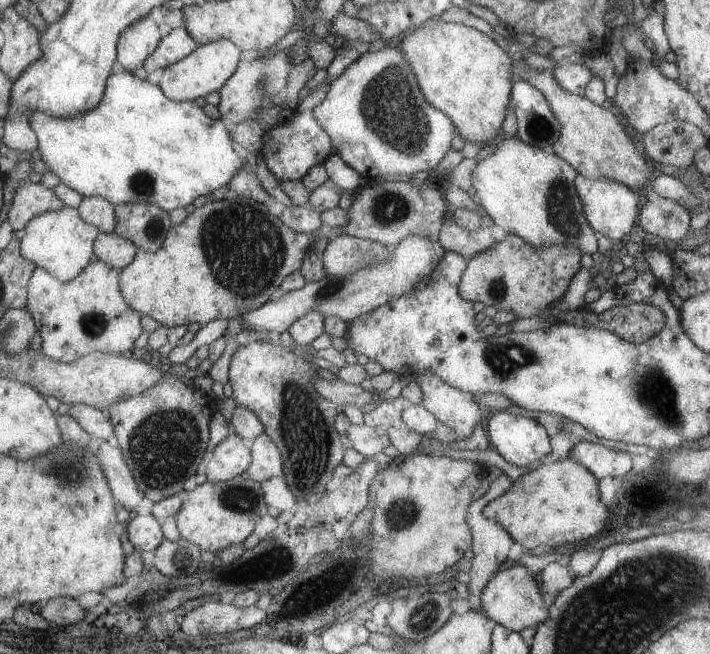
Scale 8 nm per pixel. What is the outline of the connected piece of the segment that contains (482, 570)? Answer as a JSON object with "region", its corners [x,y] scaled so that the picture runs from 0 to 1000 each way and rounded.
{"region":[[[711,723],[704,725],[694,734],[693,743],[680,760],[675,760],[672,765],[666,766],[659,780],[659,792],[656,798],[665,809],[665,844],[666,853],[663,856],[662,867],[662,887],[656,893],[659,899],[658,917],[661,930],[663,934],[677,933],[676,927],[676,908],[679,899],[686,893],[686,888],[697,878],[703,869],[708,867],[708,862],[714,859],[711,853],[714,850],[714,841],[717,835],[723,832],[724,826],[718,821],[718,817],[707,806],[703,800],[694,798],[693,795],[685,794],[677,780],[680,775],[694,763],[706,758],[717,745],[721,742],[720,732],[711,726]]]}

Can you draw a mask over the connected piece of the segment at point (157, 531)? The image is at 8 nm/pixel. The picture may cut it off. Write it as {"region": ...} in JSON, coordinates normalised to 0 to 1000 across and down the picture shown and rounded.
{"region":[[[193,786],[179,803],[177,817],[182,829],[194,835],[197,843],[218,841],[230,824],[225,800],[213,786]]]}

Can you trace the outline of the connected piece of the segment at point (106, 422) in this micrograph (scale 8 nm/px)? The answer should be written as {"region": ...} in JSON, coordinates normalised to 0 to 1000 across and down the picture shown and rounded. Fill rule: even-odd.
{"region":[[[104,618],[99,619],[93,633],[107,642],[108,648],[113,648],[113,653],[127,668],[134,667],[134,670],[144,670],[144,673],[158,673],[158,645],[151,636],[145,636],[141,627],[121,618]]]}

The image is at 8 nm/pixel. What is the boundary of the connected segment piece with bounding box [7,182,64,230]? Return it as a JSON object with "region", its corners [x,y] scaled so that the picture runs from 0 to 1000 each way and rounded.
{"region":[[[42,280],[27,286],[18,298],[10,335],[14,336],[18,352],[32,350],[34,346],[52,329],[79,323],[90,312],[61,280]]]}

